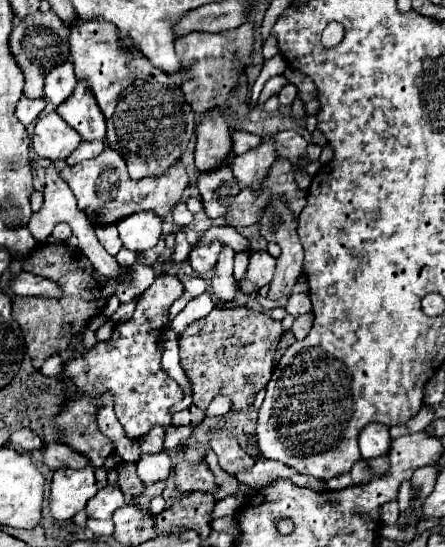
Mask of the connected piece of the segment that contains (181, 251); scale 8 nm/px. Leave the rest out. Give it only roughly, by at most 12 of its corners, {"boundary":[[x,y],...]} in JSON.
{"boundary":[[184,232],[176,234],[172,264],[182,266],[192,244]]}

